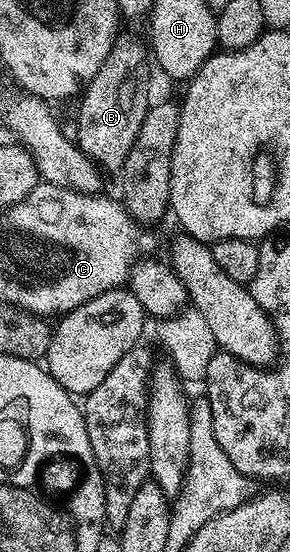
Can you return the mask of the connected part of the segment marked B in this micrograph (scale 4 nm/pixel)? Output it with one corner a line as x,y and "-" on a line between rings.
118,31
115,42
111,46
111,54
107,54
103,66
99,66
99,74
89,80
84,92
80,93
81,105
77,108
77,136
75,142
92,160
105,170
120,170
127,158
131,146
135,146
135,138
139,134
139,126
143,126
143,118
151,103
149,97
149,68
151,52
146,41
141,40
133,32

